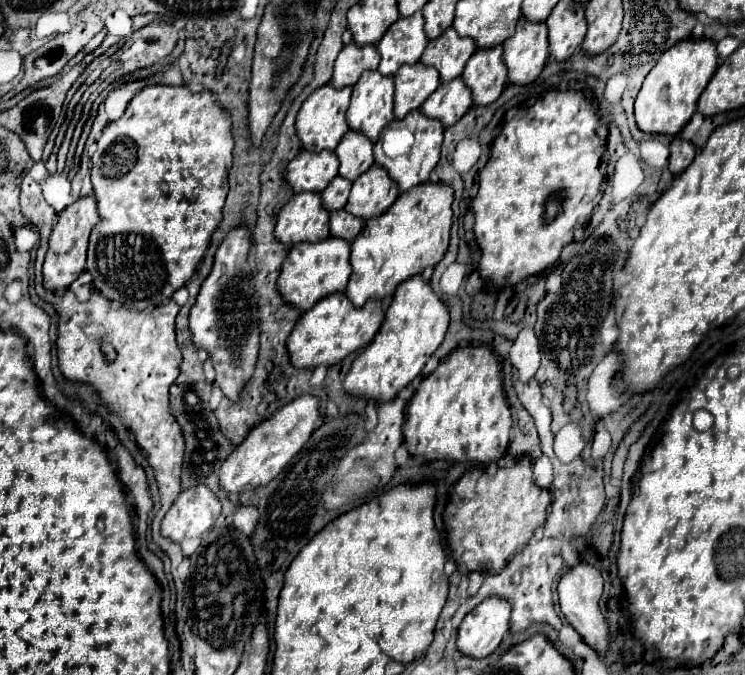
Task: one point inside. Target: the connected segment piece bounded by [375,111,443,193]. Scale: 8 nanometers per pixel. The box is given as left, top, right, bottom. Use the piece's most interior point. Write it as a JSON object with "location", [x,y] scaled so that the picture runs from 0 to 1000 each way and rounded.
{"location":[548,253]}

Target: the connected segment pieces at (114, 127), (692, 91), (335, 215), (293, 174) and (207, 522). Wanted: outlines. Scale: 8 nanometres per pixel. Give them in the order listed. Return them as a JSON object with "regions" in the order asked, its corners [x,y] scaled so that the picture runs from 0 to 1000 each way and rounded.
{"regions":[[[[197,126],[192,129],[170,156],[162,176],[144,185],[136,206],[130,209],[130,224],[122,233],[122,268],[128,295],[133,304],[133,321],[136,327],[125,336],[119,351],[119,372],[117,372],[117,401],[125,407],[125,422],[133,428],[136,437],[144,443],[160,446],[168,455],[181,458],[197,458],[211,449],[221,449],[230,443],[230,437],[248,422],[248,416],[262,404],[264,390],[272,384],[283,345],[297,327],[297,307],[305,292],[305,253],[310,250],[310,224],[313,224],[313,197],[310,197],[310,173],[307,167],[286,150],[283,135],[256,135],[248,126]]],[[[917,61],[901,76],[893,76],[882,96],[868,111],[855,150],[852,150],[852,182],[863,197],[874,200],[911,200],[914,191],[928,179],[936,164],[936,147],[949,129],[952,117],[962,105],[962,76],[960,64],[941,61]]],[[[458,310],[458,313],[447,313],[444,316],[444,330],[442,333],[444,333],[444,348],[447,351],[463,354],[463,357],[474,357],[485,342],[487,327],[474,321],[474,319],[468,319],[463,310]]],[[[404,224],[383,253],[383,268],[393,280],[393,286],[423,283],[431,286],[450,262],[452,262],[455,239],[444,224],[415,227]]],[[[256,721],[240,733],[240,739],[232,745],[232,751],[224,757],[219,775],[216,775],[216,793],[232,804],[243,804],[248,796],[270,796],[278,784],[286,781],[297,760],[297,742],[294,736],[278,724],[278,721]]]]}

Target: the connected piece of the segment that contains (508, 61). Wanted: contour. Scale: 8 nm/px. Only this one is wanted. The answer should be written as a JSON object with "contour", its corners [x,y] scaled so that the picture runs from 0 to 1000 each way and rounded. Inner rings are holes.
{"contour":[[[697,28],[694,46],[681,64],[675,64],[675,93],[681,96],[683,126],[710,126],[729,105],[737,87],[734,37],[707,34]]]}

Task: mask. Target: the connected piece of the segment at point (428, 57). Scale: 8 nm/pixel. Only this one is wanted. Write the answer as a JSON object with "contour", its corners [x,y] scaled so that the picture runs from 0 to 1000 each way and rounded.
{"contour":[[[605,40],[589,58],[576,61],[570,79],[565,81],[565,93],[573,99],[584,99],[592,111],[592,123],[603,123],[619,114],[624,93],[638,79],[635,58],[616,55]]]}

